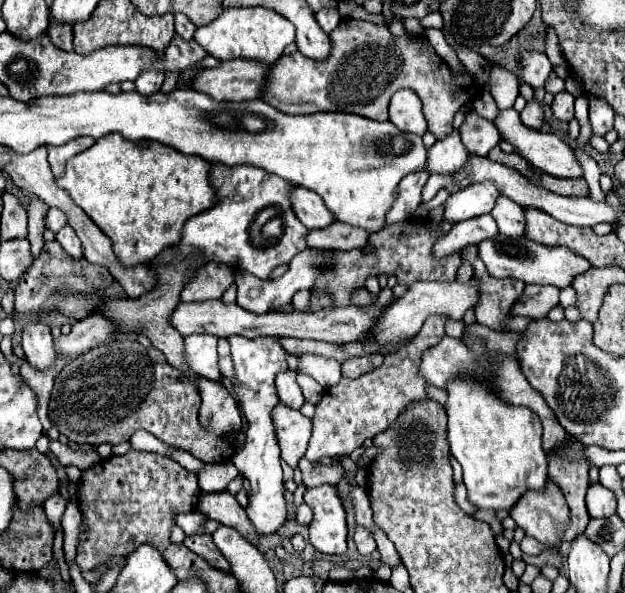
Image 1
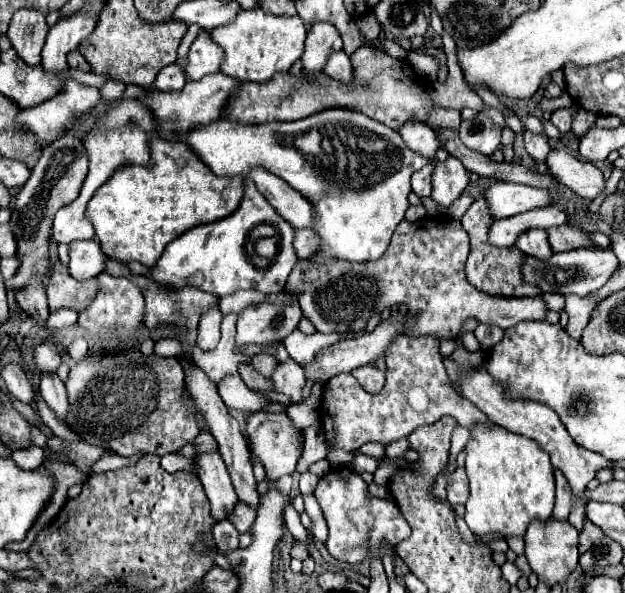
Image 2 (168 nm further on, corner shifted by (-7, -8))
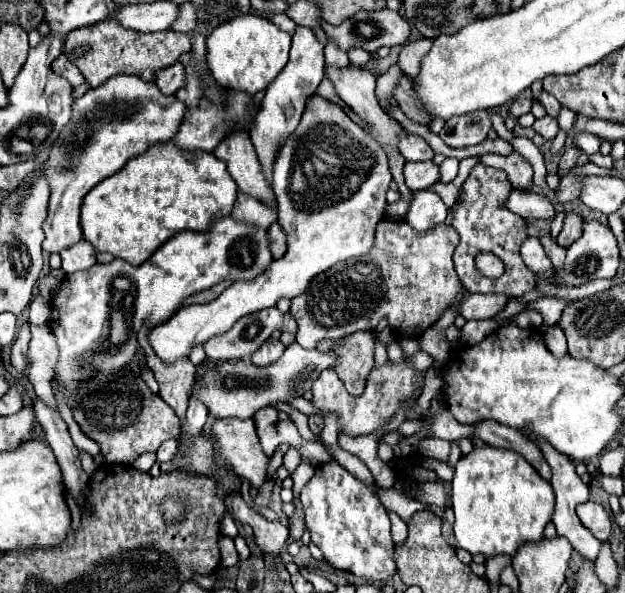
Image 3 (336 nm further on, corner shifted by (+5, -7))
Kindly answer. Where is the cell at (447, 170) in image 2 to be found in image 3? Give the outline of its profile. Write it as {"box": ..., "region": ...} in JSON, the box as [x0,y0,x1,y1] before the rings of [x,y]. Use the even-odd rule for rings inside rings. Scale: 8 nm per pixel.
{"box":[404,188,448,232],"region":[[[428,188],[414,194],[414,200],[404,220],[416,232],[424,232],[424,230],[430,230],[432,226],[442,224],[446,220],[446,214],[448,214],[448,208],[444,206],[442,198]]]}

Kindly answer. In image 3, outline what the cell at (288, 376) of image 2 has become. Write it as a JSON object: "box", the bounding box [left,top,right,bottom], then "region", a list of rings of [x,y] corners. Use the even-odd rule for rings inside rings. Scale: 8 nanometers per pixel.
{"box":[252,338,286,366],"region":[[[268,338],[268,340],[260,346],[260,350],[256,350],[256,354],[252,354],[252,364],[256,364],[256,366],[268,366],[268,364],[276,362],[276,360],[282,356],[284,348],[286,348],[286,346],[284,346],[280,340]]]}

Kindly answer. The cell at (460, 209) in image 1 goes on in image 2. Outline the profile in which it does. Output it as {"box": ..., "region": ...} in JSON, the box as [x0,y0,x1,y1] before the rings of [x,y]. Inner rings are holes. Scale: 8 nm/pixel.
{"box":[484,181,552,219],"region":[[[504,181],[492,183],[484,191],[484,199],[486,199],[490,215],[494,219],[512,217],[512,215],[536,209],[536,207],[544,207],[548,201],[552,201],[552,197],[546,189],[504,183]]]}

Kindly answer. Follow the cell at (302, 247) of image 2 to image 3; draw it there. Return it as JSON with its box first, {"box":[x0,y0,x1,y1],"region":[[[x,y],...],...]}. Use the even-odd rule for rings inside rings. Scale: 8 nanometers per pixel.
{"box":[268,224,286,258],"region":[[[272,224],[268,228],[268,240],[270,240],[272,258],[282,258],[286,252],[286,234],[280,230],[278,224]]]}

